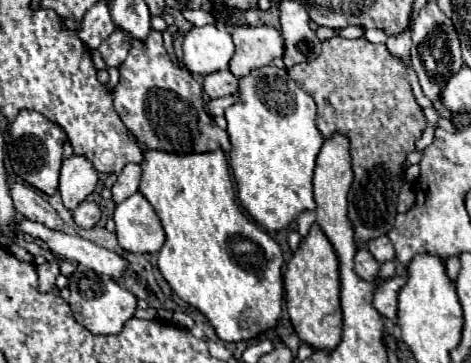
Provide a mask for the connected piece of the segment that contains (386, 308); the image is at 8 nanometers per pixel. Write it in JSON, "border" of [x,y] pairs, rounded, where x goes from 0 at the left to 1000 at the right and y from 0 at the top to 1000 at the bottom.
{"border":[[[834,760],[834,766],[813,771],[792,810],[792,848],[809,871],[817,871],[834,887],[843,882],[843,810],[856,782],[860,782],[856,760]]]}

